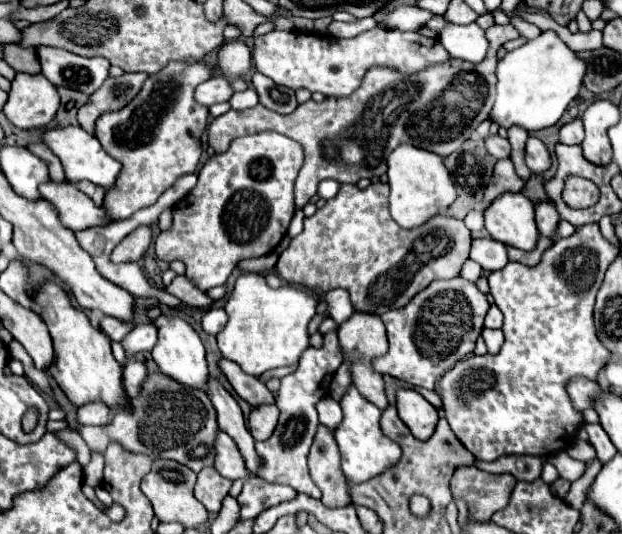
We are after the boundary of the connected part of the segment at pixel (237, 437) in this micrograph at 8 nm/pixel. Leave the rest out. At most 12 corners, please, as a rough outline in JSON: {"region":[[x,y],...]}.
{"region":[[211,374],[205,390],[217,410],[219,430],[239,446],[255,476],[255,440],[237,400]]}

